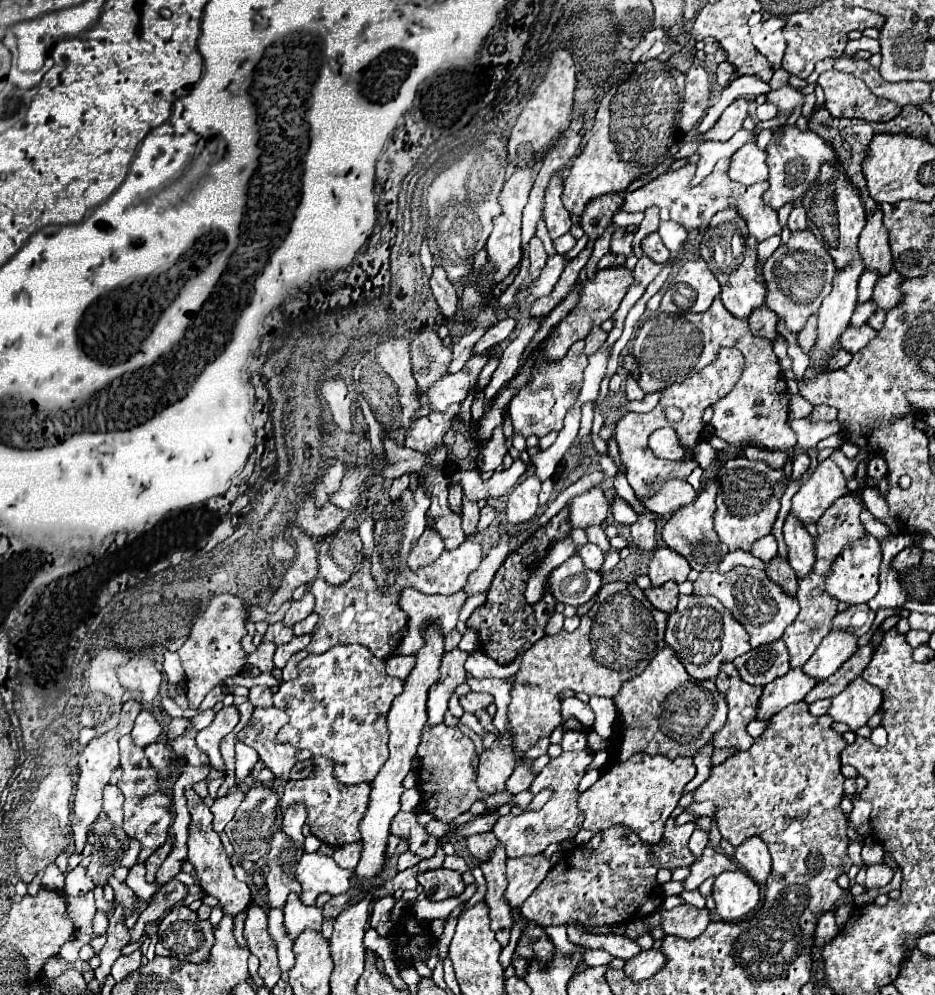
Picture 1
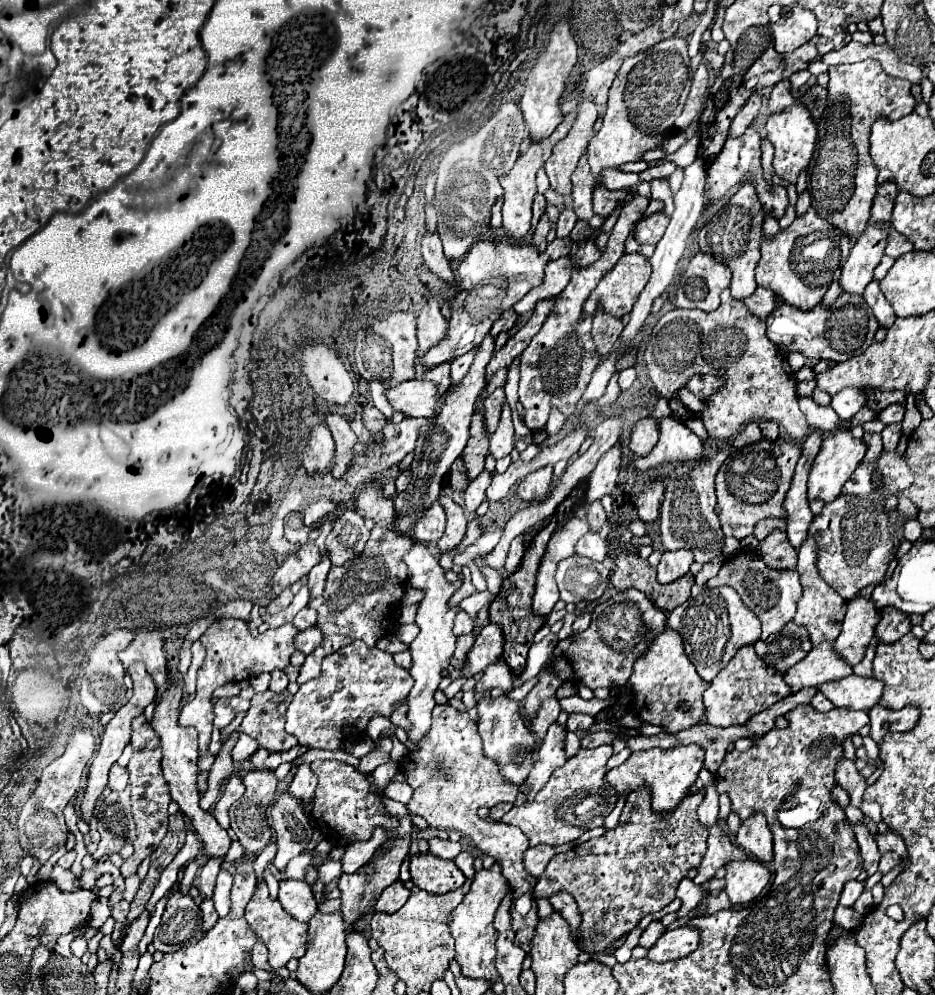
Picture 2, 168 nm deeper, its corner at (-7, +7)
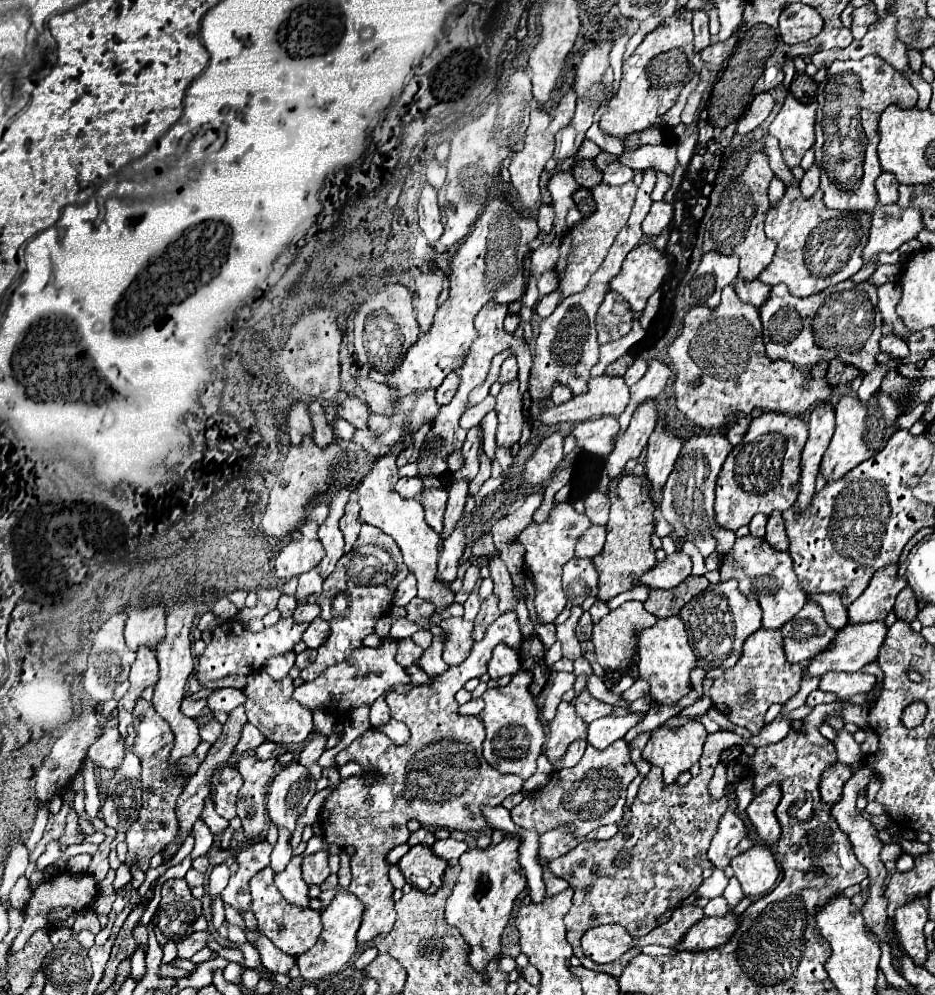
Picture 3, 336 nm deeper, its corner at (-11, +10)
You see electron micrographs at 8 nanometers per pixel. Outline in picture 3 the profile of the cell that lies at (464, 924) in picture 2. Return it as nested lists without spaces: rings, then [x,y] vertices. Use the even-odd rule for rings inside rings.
[[[505,837],[495,847],[475,847],[459,857],[461,875],[447,901],[445,921],[457,927],[467,941],[467,961],[477,973],[483,973],[487,963],[501,953],[501,933],[511,917],[515,899],[525,891],[525,875],[517,863],[517,847],[519,839]]]

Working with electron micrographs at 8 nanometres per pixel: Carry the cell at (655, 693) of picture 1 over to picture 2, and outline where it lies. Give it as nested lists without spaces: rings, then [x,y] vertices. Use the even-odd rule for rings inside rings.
[[[671,628],[657,634],[649,650],[643,656],[639,656],[639,660],[635,660],[631,684],[635,690],[639,716],[647,724],[657,724],[667,732],[675,734],[697,724],[705,712],[701,696],[709,684],[701,680],[701,676],[697,674],[683,650],[681,636]]]

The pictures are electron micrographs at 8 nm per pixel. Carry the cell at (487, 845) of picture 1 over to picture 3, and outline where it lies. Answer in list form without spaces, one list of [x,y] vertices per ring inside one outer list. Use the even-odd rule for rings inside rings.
[[[507,611],[489,625],[485,637],[473,645],[471,655],[463,663],[449,667],[431,685],[413,687],[409,693],[389,693],[387,705],[391,709],[391,717],[403,721],[409,727],[411,739],[397,747],[384,734],[369,729],[347,749],[343,749],[339,759],[341,765],[353,759],[369,771],[377,771],[381,779],[375,783],[367,785],[355,775],[341,781],[335,767],[323,769],[323,777],[327,777],[331,783],[331,795],[325,799],[319,819],[325,845],[315,853],[315,857],[303,859],[303,877],[309,885],[321,885],[329,875],[327,855],[330,855],[330,845],[355,847],[355,855],[351,857],[353,879],[349,891],[365,905],[363,921],[357,931],[359,943],[371,941],[375,935],[389,933],[393,927],[393,885],[389,881],[387,855],[393,847],[407,843],[411,835],[407,821],[417,819],[423,823],[423,827],[445,827],[491,835],[493,827],[489,827],[481,809],[487,805],[499,805],[505,797],[521,791],[521,777],[499,773],[485,761],[481,749],[485,741],[485,725],[479,717],[459,715],[459,705],[455,701],[457,689],[461,689],[461,685],[469,681],[473,673],[487,673],[487,663],[495,645],[503,643],[511,649],[517,649],[521,639],[523,635],[519,631],[517,615]]]

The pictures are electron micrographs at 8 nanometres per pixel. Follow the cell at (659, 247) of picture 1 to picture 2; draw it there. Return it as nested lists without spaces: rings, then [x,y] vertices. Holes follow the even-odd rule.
[[[655,212],[651,216],[645,216],[635,224],[635,240],[639,244],[657,244],[665,234],[667,224],[669,216],[665,212]]]

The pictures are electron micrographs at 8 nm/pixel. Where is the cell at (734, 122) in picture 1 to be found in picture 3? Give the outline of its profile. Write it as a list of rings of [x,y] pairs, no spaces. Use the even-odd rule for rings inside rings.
[[[759,93],[759,95],[753,99],[749,111],[741,117],[741,121],[739,121],[739,125],[737,125],[737,133],[743,137],[743,135],[747,135],[749,131],[757,129],[757,127],[767,119],[767,115],[771,113],[771,109],[773,109],[773,97],[771,97],[769,93]]]

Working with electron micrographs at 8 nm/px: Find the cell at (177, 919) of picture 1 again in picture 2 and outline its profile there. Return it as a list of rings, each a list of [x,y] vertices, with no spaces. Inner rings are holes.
[[[181,890],[173,892],[165,904],[161,924],[155,930],[155,950],[175,952],[191,944],[197,944],[203,938],[201,924],[201,910],[193,902],[193,898],[181,894]]]

